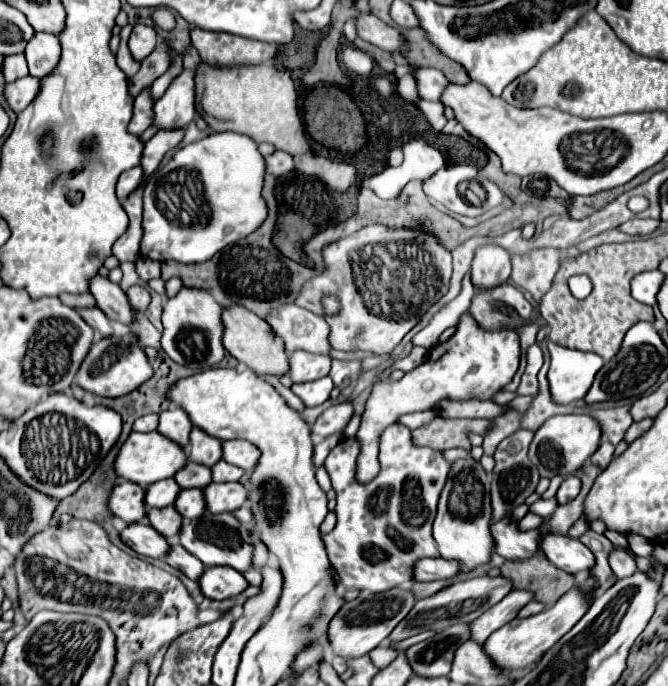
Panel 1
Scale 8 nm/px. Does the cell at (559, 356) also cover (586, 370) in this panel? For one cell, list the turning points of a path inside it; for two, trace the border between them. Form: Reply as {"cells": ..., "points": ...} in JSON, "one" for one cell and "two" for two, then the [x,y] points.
{"cells":"one","points":[[573,367]]}

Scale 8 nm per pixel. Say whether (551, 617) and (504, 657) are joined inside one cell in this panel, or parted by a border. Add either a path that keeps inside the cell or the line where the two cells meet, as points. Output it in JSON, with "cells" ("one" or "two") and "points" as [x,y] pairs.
{"cells":"one","points":[[513,656]]}

